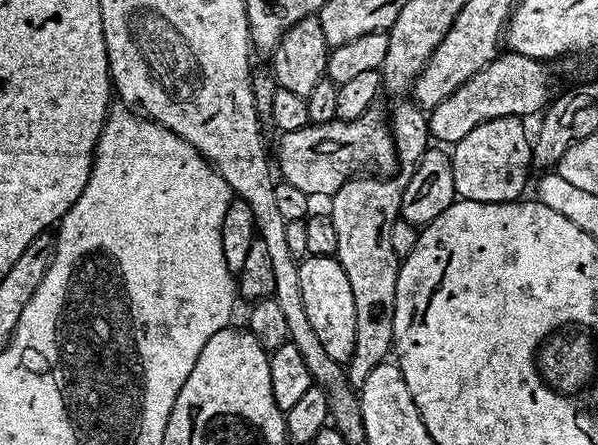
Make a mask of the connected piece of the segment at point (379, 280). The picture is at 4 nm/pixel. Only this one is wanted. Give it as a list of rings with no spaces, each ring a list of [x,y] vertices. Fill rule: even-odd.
[[[406,100],[397,102],[391,110],[391,129],[393,141],[397,144],[397,161],[400,169],[388,176],[358,176],[350,178],[331,196],[333,210],[331,217],[335,224],[335,236],[339,236],[336,260],[347,272],[347,280],[351,283],[351,296],[355,296],[355,352],[347,363],[347,377],[350,386],[360,388],[363,380],[371,376],[371,371],[380,362],[390,357],[393,349],[393,325],[395,324],[395,288],[401,271],[397,253],[391,248],[391,224],[401,212],[401,197],[403,188],[409,183],[410,172],[417,167],[419,160],[430,149],[429,119],[426,111],[416,102]]]

